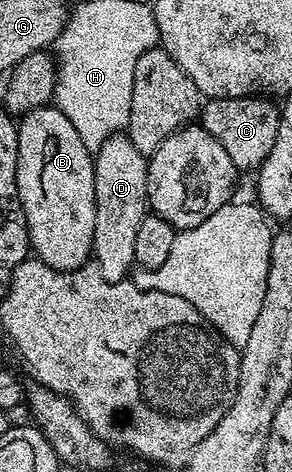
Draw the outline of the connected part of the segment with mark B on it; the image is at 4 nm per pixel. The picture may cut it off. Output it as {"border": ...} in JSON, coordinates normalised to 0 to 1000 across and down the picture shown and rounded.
{"border":[[[188,222],[134,227],[96,237],[62,261],[62,350],[55,390],[62,417],[96,479],[103,532],[127,549],[188,574],[264,574],[315,549],[322,511],[322,375],[329,347],[308,311],[284,303],[267,278]]]}

